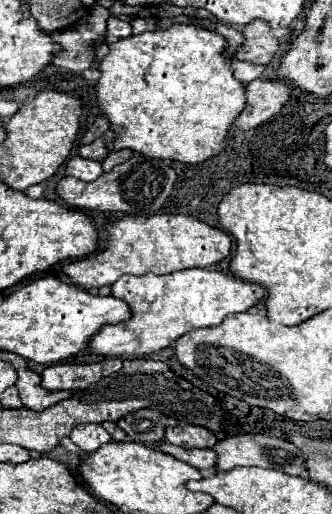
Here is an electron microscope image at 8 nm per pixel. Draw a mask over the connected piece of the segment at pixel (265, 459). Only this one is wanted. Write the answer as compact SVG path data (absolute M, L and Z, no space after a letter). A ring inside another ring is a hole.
M243 433L243 435L233 435L217 441L213 447L217 453L217 471L229 471L233 467L267 467L267 469L281 469L283 473L289 475L303 475L305 473L305 457L303 453L289 441L269 437L269 435L259 435L259 433Z

